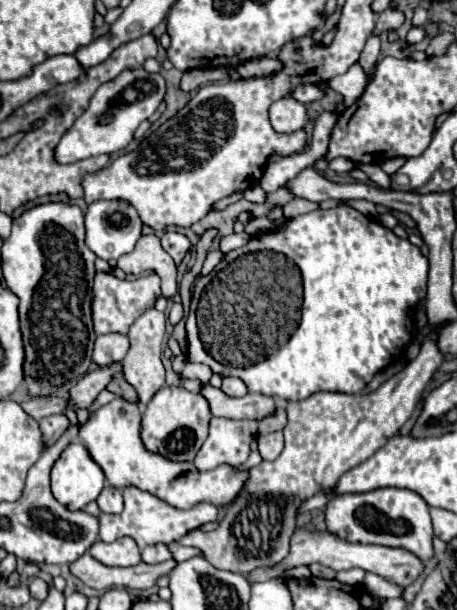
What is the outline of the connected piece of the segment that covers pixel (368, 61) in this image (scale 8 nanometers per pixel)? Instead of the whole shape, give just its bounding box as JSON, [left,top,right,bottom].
[358,36,380,74]

